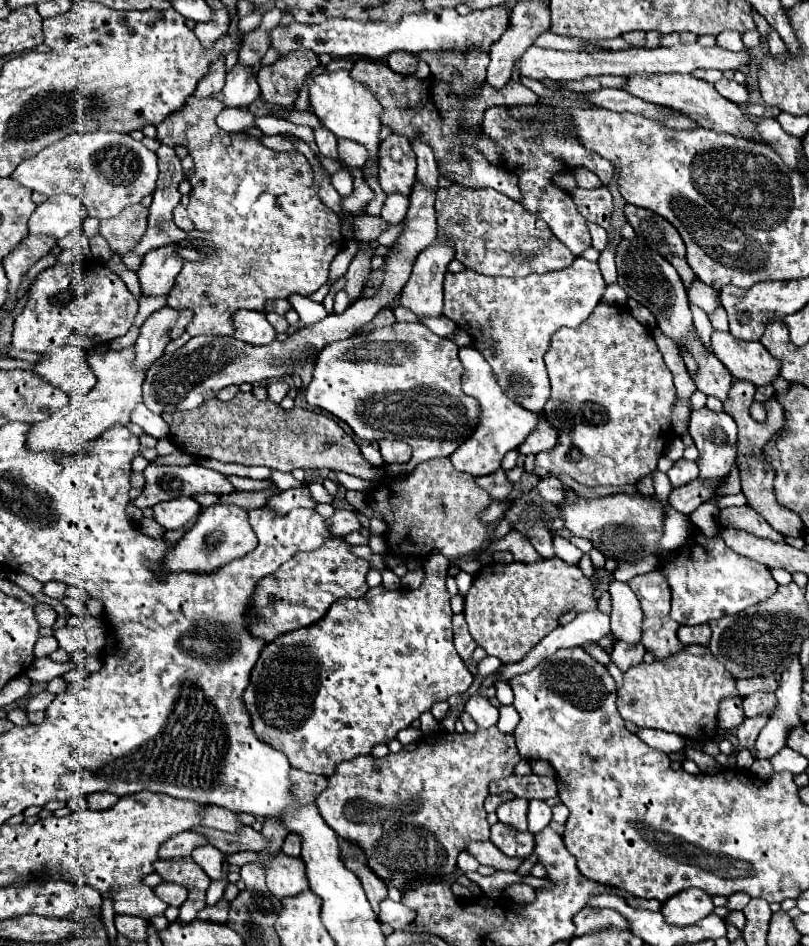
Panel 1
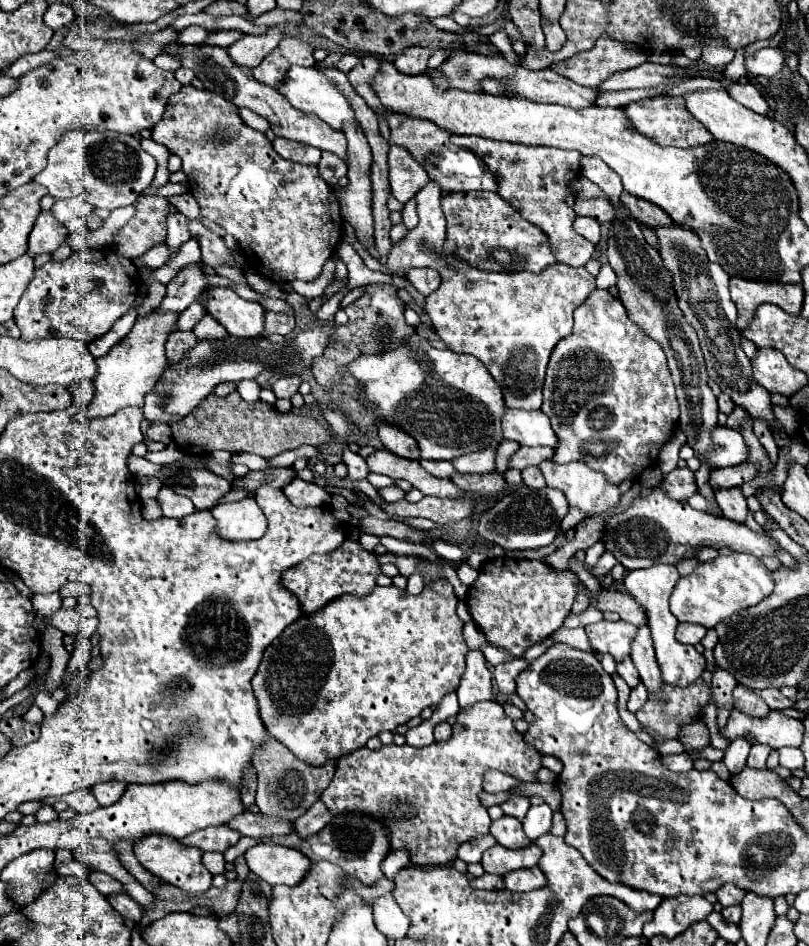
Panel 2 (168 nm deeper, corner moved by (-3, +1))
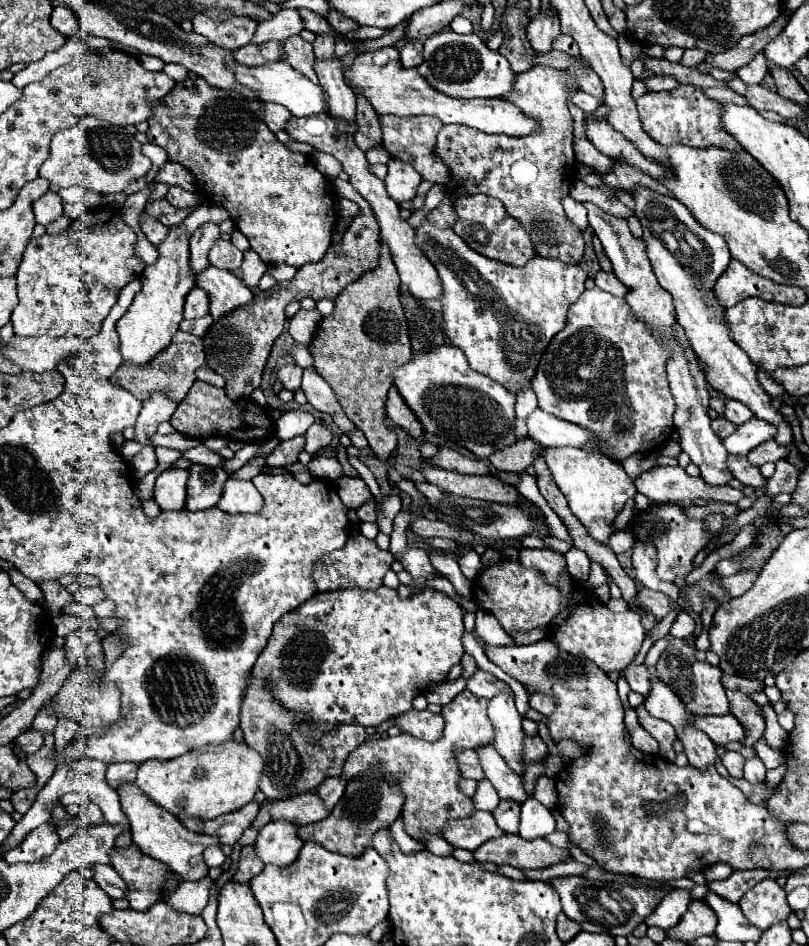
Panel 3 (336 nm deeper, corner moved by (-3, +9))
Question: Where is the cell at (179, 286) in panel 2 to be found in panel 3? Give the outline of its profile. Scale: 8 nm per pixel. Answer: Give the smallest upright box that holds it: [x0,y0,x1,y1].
[190,224,220,274]

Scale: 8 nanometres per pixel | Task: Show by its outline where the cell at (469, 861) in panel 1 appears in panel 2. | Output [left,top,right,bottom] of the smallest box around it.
[458,834,496,864]

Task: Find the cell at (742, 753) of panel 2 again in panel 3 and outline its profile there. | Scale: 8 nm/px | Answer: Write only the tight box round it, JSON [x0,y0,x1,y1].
[722,752,744,778]

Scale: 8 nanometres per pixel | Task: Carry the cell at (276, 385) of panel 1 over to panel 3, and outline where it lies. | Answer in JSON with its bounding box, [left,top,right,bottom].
[278,364,302,392]

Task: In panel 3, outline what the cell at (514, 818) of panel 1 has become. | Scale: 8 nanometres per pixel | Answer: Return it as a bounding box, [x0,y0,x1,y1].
[474,746,528,802]

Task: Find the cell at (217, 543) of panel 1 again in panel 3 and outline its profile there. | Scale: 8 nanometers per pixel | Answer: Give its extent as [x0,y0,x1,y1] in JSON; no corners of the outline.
[216,478,264,514]

